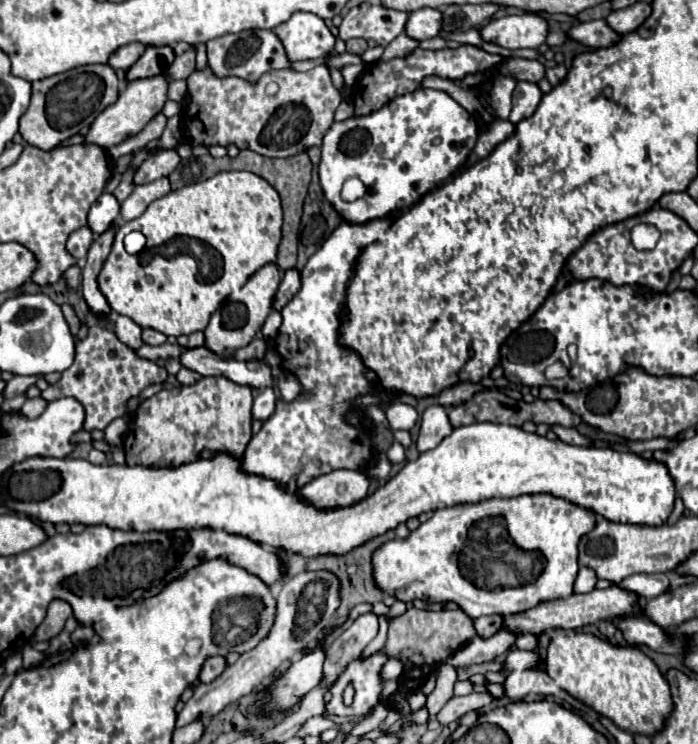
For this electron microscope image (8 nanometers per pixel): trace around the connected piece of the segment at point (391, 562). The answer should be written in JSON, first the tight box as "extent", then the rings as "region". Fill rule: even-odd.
{"extent":[372,494,596,620],"region":[[[524,494],[524,496],[516,496],[516,498],[490,498],[490,500],[482,500],[476,504],[458,504],[458,506],[450,506],[450,508],[440,508],[434,512],[434,516],[430,520],[422,522],[406,538],[388,540],[380,548],[374,550],[374,554],[372,554],[372,578],[374,578],[376,588],[380,588],[384,592],[384,596],[394,596],[396,600],[402,600],[406,604],[410,604],[414,600],[426,600],[430,604],[454,602],[472,620],[476,620],[478,616],[484,616],[484,614],[510,614],[510,612],[514,614],[520,610],[528,610],[528,608],[536,606],[538,602],[558,600],[560,596],[566,596],[572,592],[574,576],[578,574],[578,562],[576,562],[578,542],[588,530],[592,530],[594,524],[596,524],[596,520],[582,506],[576,506],[564,498],[556,498],[556,496],[550,498],[548,494]],[[478,516],[504,516],[508,522],[508,534],[518,548],[540,550],[544,554],[546,566],[544,566],[544,572],[536,578],[536,582],[516,586],[516,588],[480,590],[458,572],[456,556],[458,556],[466,536],[468,536],[468,528],[472,526],[472,522],[478,520]]]}

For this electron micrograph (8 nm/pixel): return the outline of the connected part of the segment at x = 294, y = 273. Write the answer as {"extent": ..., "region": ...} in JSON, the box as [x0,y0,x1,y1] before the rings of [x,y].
{"extent":[274,268,300,310],"region":[[[296,268],[286,270],[274,298],[274,310],[282,310],[290,302],[290,298],[298,292],[298,288],[300,288],[300,272]]]}

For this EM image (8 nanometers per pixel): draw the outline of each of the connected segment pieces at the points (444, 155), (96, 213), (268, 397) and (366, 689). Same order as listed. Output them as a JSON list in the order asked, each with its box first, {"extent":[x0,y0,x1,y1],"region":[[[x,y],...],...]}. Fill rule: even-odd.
[{"extent":[320,88,476,224],"region":[[[420,88],[404,94],[368,116],[352,116],[328,128],[320,160],[324,196],[340,216],[352,224],[398,214],[460,170],[476,138],[476,122],[446,92]],[[350,176],[358,176],[366,186],[366,194],[356,202],[340,198],[342,184]]]},{"extent":[88,194,120,234],"region":[[[102,194],[88,212],[88,228],[94,234],[102,234],[108,226],[114,226],[120,216],[120,204],[112,194]]]},{"extent":[252,386,276,420],"region":[[[266,386],[260,396],[254,398],[254,408],[252,408],[252,414],[254,418],[258,420],[268,420],[276,410],[276,392],[272,386]]]},{"extent":[326,652,388,716],"region":[[[376,652],[366,660],[352,662],[352,666],[348,666],[338,678],[336,686],[332,686],[332,700],[326,704],[326,710],[336,716],[362,716],[370,708],[374,708],[382,690],[382,680],[378,672],[386,660],[388,658],[384,658],[382,652]],[[348,684],[352,684],[354,688],[354,700],[346,706],[342,694]]]}]

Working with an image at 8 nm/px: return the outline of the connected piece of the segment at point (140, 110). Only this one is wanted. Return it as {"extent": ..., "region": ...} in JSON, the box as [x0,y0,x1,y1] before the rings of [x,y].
{"extent":[84,74,168,150],"region":[[[158,74],[156,78],[144,78],[144,80],[134,80],[128,82],[128,86],[120,92],[120,98],[108,106],[104,112],[100,112],[100,116],[92,122],[84,144],[94,144],[100,146],[102,150],[108,150],[124,140],[128,140],[130,136],[136,136],[164,106],[166,102],[166,92],[168,92],[168,82],[164,78],[164,74]]]}

